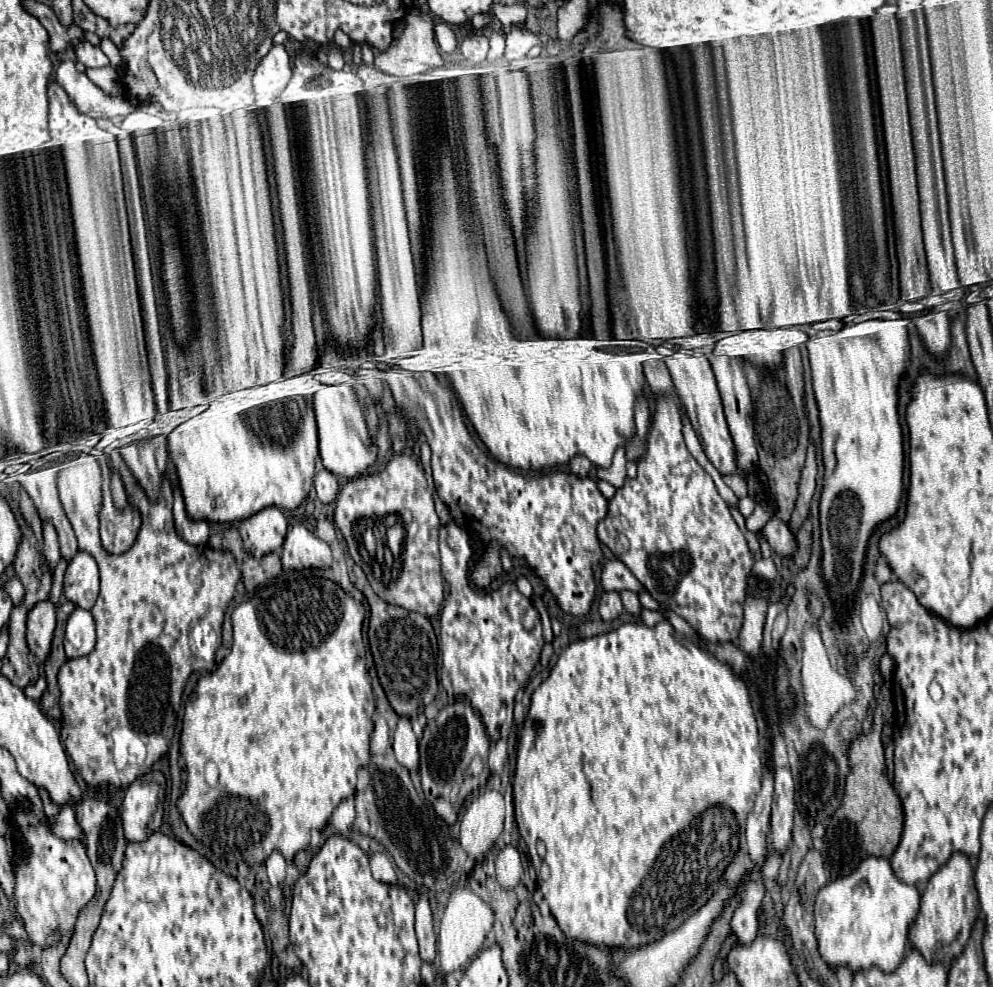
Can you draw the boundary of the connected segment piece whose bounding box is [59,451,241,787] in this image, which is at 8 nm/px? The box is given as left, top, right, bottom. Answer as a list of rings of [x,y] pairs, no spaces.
[[[119,451],[111,453],[113,467],[121,473],[121,479],[127,487],[129,499],[145,513],[135,549],[129,549],[121,555],[111,555],[103,549],[99,539],[99,505],[101,505],[101,469],[97,459],[89,455],[83,465],[65,469],[59,473],[59,497],[67,519],[73,525],[73,531],[79,541],[79,549],[95,557],[101,571],[101,589],[99,597],[91,609],[97,627],[97,645],[95,649],[77,659],[65,661],[59,671],[59,689],[61,689],[61,711],[65,725],[61,727],[61,737],[77,773],[85,779],[87,785],[115,785],[129,787],[135,779],[145,775],[155,761],[159,761],[173,739],[177,711],[181,707],[181,695],[187,685],[189,673],[199,669],[211,671],[216,667],[215,653],[222,642],[222,625],[225,609],[235,595],[235,585],[241,579],[241,571],[231,551],[211,549],[211,561],[207,561],[201,547],[183,541],[171,517],[171,483],[163,481],[157,501],[151,501],[147,493],[139,487],[131,469],[125,465]]]

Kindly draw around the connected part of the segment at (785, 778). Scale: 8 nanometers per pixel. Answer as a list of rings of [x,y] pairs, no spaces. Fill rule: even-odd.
[[[775,767],[775,795],[773,795],[773,813],[771,829],[767,835],[767,851],[783,851],[791,841],[793,811],[795,811],[795,785],[791,771],[787,767]]]

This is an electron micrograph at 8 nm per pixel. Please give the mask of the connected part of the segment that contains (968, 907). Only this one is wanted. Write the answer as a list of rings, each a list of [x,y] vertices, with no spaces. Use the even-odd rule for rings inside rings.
[[[955,853],[923,889],[919,913],[909,927],[909,943],[925,957],[927,963],[951,963],[963,951],[975,915],[977,891],[973,885],[973,867],[965,855]]]

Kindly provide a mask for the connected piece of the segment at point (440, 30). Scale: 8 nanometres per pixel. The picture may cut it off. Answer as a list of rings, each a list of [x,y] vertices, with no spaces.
[[[439,23],[435,25],[435,39],[437,39],[437,45],[441,51],[445,53],[453,53],[455,47],[457,47],[457,41],[455,41],[455,35],[451,31],[451,27],[447,23]]]

